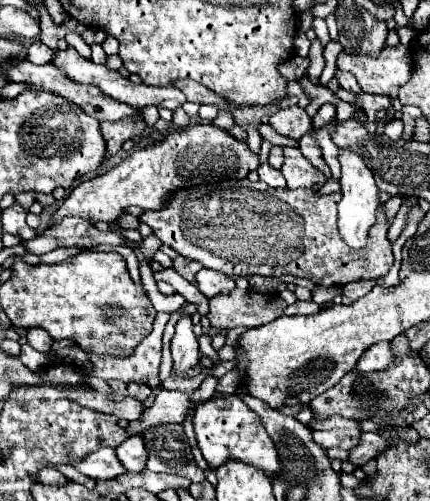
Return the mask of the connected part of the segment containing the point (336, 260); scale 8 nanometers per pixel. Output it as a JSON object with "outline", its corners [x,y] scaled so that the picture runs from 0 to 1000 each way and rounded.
{"outline":[[[542,359],[523,371],[477,367],[467,375],[416,379],[407,383],[388,415],[365,423],[337,423],[323,439],[351,451],[356,467],[379,479],[379,487],[412,499],[421,511],[440,519],[463,519],[472,535],[519,543],[528,551],[653,551],[677,547],[691,555],[719,555],[747,571],[802,571],[807,563],[863,559],[905,543],[914,531],[909,483],[900,475],[900,447],[891,415],[881,419],[877,443],[858,463],[853,491],[840,499],[821,499],[802,487],[784,459],[784,407],[793,387],[737,391],[719,375],[630,375],[616,363],[579,363],[579,359]]]}

